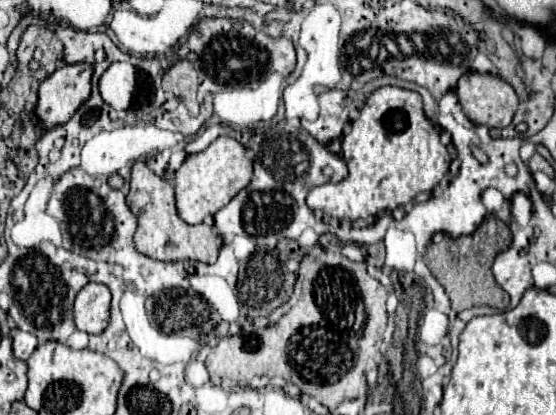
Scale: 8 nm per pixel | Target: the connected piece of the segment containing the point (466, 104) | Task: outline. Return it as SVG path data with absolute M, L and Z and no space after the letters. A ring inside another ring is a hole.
M470 72L458 80L458 86L454 92L462 106L462 112L472 124L484 124L488 128L506 128L512 122L514 112L518 108L518 96L514 88L496 74Z

